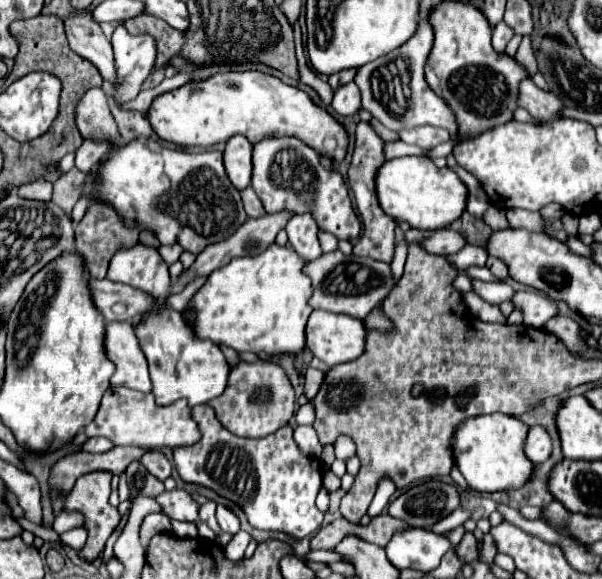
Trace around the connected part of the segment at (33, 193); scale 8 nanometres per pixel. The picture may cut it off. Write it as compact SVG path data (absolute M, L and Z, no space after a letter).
M40 179L34 183L26 183L18 187L18 195L24 199L36 199L36 201L50 201L52 199L52 183Z

